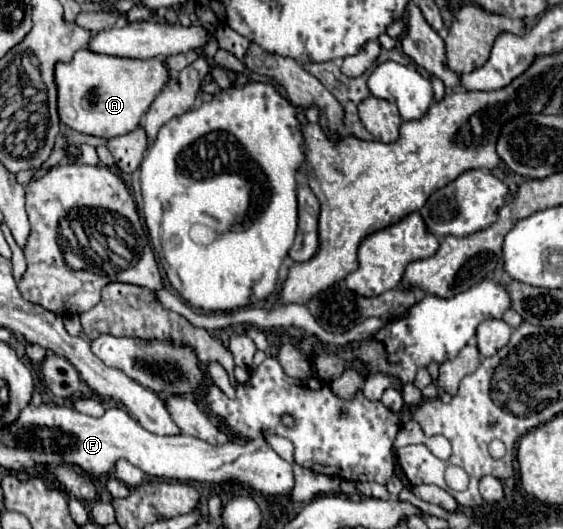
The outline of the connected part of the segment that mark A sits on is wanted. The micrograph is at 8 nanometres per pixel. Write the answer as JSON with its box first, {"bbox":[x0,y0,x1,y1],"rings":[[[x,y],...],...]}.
{"bbox":[56,49,170,139],"rings":[[[80,49],[70,63],[56,65],[60,121],[78,133],[104,139],[126,135],[140,125],[142,115],[168,79],[170,69],[162,59],[122,59]]]}

